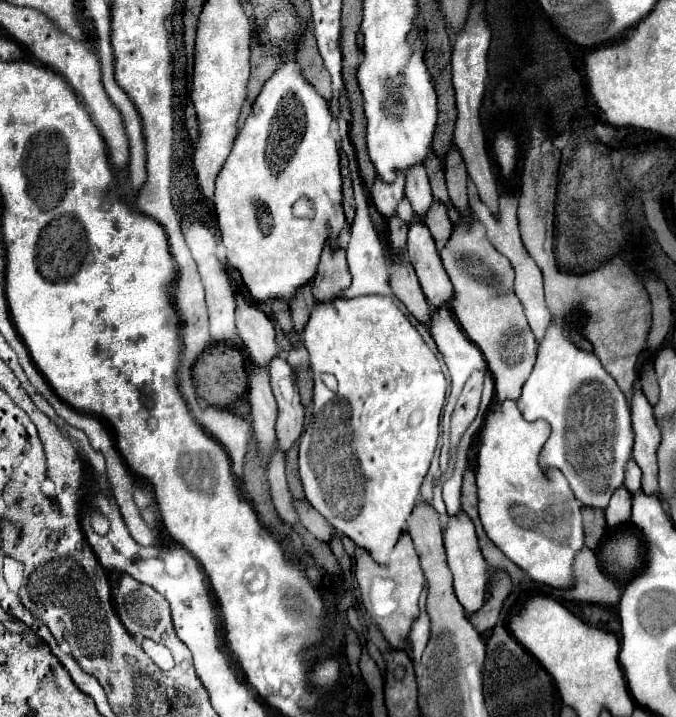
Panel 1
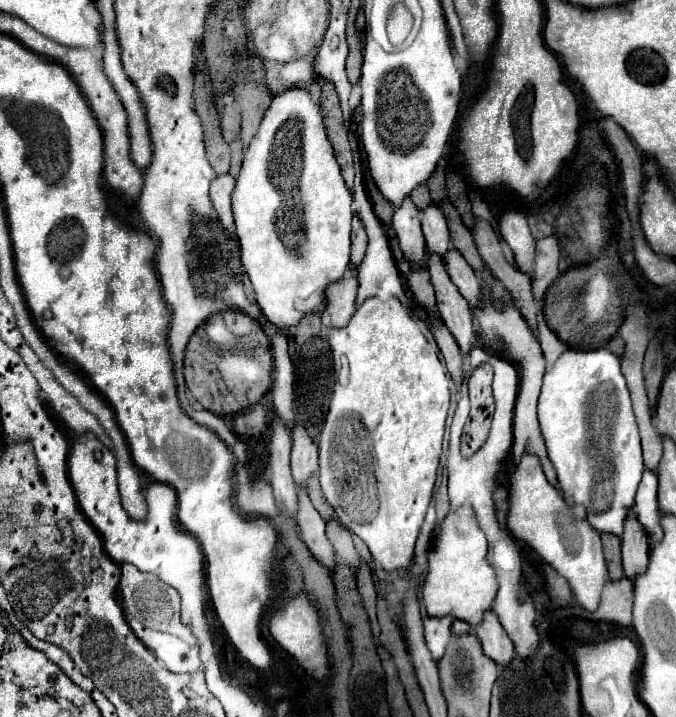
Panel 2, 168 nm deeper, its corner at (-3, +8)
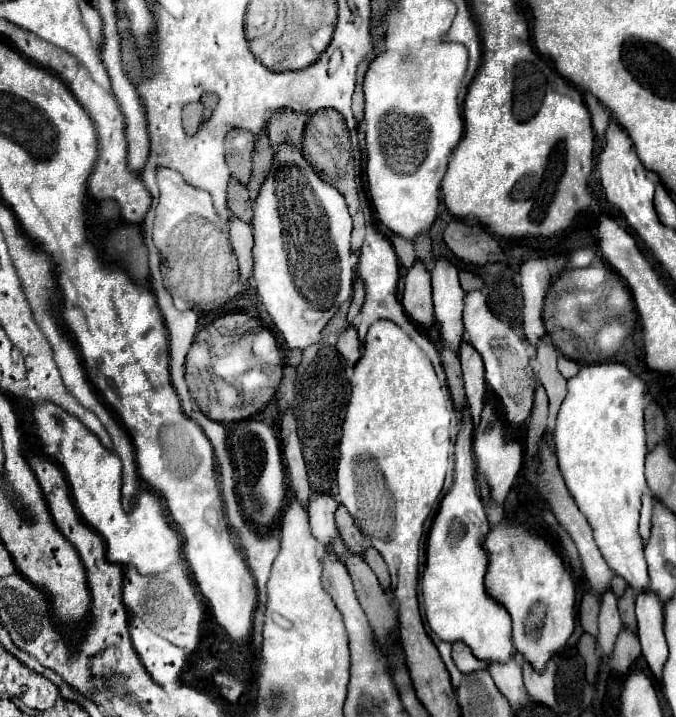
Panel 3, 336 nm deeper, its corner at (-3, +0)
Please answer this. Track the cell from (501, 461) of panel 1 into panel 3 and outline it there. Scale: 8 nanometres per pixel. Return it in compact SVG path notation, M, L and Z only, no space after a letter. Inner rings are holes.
M609 591L607 595L603 595L601 613L599 613L599 639L597 639L597 643L603 651L603 657L611 657L621 629L623 629L623 621L617 611L617 599Z

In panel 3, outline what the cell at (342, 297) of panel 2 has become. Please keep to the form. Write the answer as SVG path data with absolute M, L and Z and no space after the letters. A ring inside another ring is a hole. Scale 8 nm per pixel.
M349 327L349 329L343 331L343 335L339 337L337 349L339 349L339 353L345 357L345 361L347 361L351 367L361 359L361 345L359 345L355 327Z

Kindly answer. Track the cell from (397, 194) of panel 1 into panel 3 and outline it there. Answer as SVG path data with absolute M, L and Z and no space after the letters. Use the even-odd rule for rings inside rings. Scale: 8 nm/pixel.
M421 261L407 271L405 291L401 305L405 313L425 331L433 329L433 301L431 301L431 273L423 267Z

